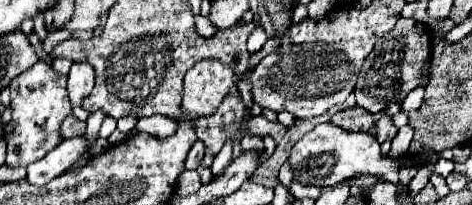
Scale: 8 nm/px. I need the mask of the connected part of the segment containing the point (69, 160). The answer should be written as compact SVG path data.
M85 136L65 138L59 146L49 150L49 154L45 154L45 158L29 164L27 180L35 186L45 186L53 178L67 172L85 152L87 152L87 138Z

